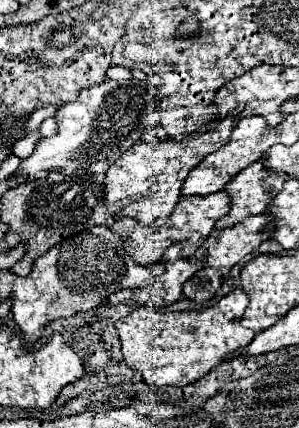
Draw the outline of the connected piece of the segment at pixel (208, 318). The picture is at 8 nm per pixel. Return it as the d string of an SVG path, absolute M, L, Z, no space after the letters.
M235 289L203 311L161 313L151 307L139 307L131 311L125 319L119 319L119 305L103 303L103 309L107 319L117 319L115 331L121 337L121 349L127 367L137 369L149 385L183 387L199 381L229 355L237 353L253 341L255 331L241 325L247 303L247 295L241 289Z

